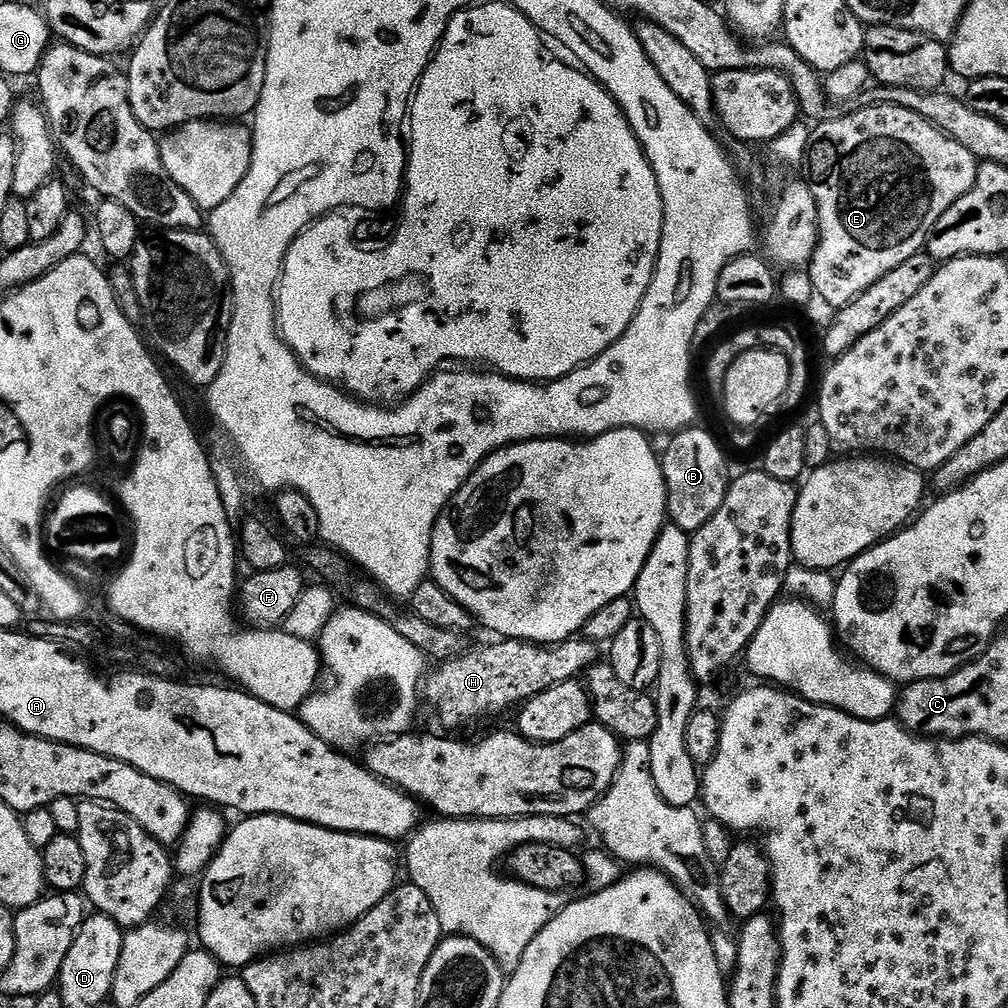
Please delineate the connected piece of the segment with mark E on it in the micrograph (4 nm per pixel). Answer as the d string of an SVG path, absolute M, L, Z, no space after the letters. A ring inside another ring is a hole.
M893 104L860 106L857 112L848 112L845 116L834 116L821 119L811 129L808 137L808 155L806 157L808 176L806 175L806 180L812 189L816 203L818 239L814 254L806 265L806 271L812 283L813 293L819 299L821 296L832 307L832 310L839 310L845 308L850 302L854 302L854 298L858 298L858 294L862 294L862 290L870 290L870 286L874 286L874 282L878 282L878 278L882 278L882 274L890 274L890 270L894 270L894 266L902 266L902 262L906 262L906 258L910 258L927 245L928 236L934 230L938 218L942 218L942 214L946 214L946 210L950 210L950 206L954 206L954 202L958 202L958 198L962 198L974 186L978 161L974 154L970 154L970 150L966 150L966 146L962 146L962 142L954 142L954 138L946 135L941 128L935 128L933 124L926 122L926 118L922 118L918 114L914 114L914 110L906 110L902 106Z

